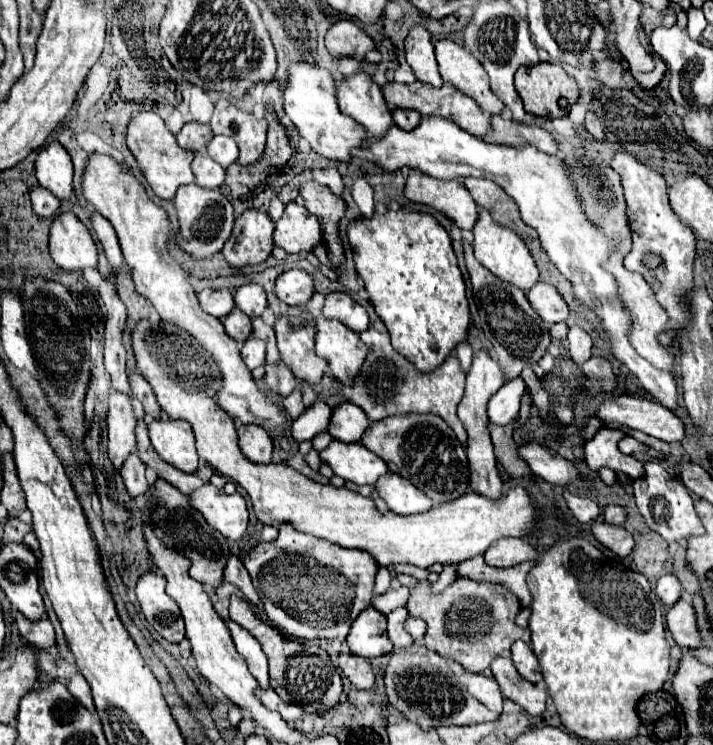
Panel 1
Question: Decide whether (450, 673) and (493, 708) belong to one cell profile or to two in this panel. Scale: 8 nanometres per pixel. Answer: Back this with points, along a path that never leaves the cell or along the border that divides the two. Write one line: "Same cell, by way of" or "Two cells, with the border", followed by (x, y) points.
Same cell, by way of (474, 689)

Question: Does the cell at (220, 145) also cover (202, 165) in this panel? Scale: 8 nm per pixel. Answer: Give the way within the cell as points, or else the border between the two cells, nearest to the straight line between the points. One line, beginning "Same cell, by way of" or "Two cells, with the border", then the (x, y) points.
Two cells, with the border (205, 152), (212, 159), (214, 159), (216, 163), (219, 163), (225, 170)

